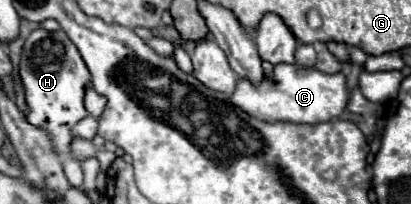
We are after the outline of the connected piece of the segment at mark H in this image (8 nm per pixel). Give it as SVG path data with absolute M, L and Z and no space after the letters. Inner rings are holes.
M38 27L24 43L18 75L26 93L28 123L44 129L50 135L52 147L58 155L70 155L72 127L88 115L88 111L84 109L84 89L90 81L90 73L86 71L78 49L74 47L74 43L70 43L64 31L50 33Z

